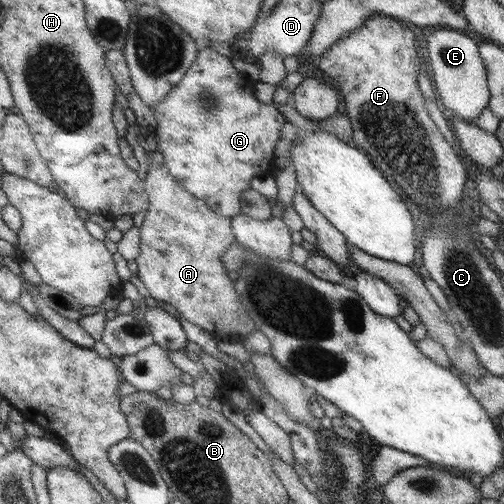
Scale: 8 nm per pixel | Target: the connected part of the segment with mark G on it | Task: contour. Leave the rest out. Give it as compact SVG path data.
M201 47L199 56L183 80L151 110L156 120L156 129L152 132L158 143L157 150L164 156L163 164L184 190L208 204L216 214L230 219L240 214L241 198L251 189L252 178L272 176L274 146L278 144L280 128L285 123L284 116L273 104L260 104L254 98L254 84L242 74L238 76L232 62L211 47Z

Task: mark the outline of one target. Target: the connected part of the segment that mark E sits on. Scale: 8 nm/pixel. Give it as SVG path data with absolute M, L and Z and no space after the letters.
M450 28L433 32L427 38L428 60L432 70L432 82L436 87L437 97L440 102L454 112L454 116L466 122L476 120L482 110L491 100L491 90L488 90L486 64L478 54L478 44L464 33L458 34Z

